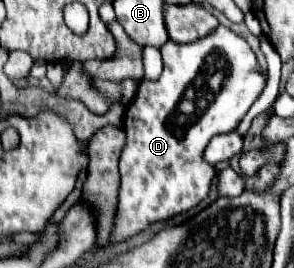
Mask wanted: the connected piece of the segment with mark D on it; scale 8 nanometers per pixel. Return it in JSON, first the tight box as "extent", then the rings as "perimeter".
{"extent":[112,25,266,243],"perimeter":[[[218,25],[210,35],[194,43],[174,43],[168,41],[162,47],[164,71],[158,81],[142,81],[136,97],[126,107],[124,131],[126,147],[120,157],[120,197],[118,197],[118,215],[114,225],[112,243],[126,241],[138,235],[154,221],[168,219],[172,215],[184,213],[198,205],[210,189],[210,183],[216,175],[216,169],[202,159],[202,151],[214,135],[234,131],[240,119],[248,113],[252,103],[262,95],[266,87],[266,75],[262,73],[254,51],[248,43],[230,31],[224,25]]]}

